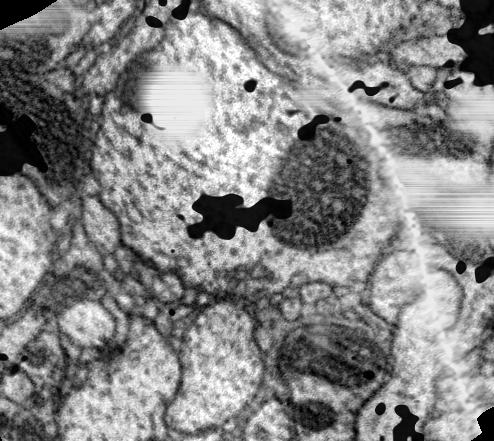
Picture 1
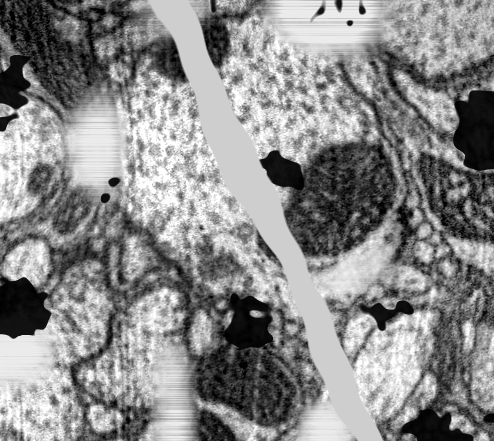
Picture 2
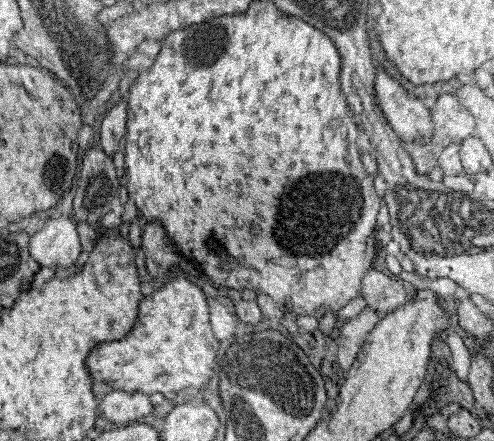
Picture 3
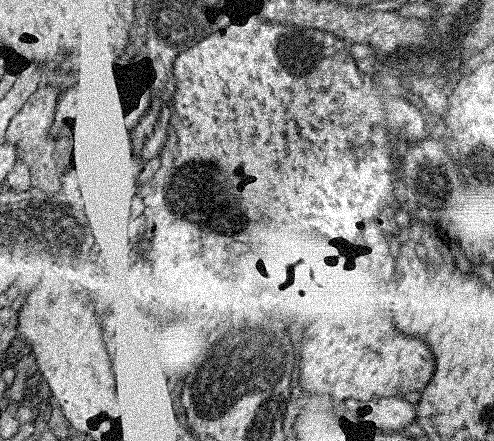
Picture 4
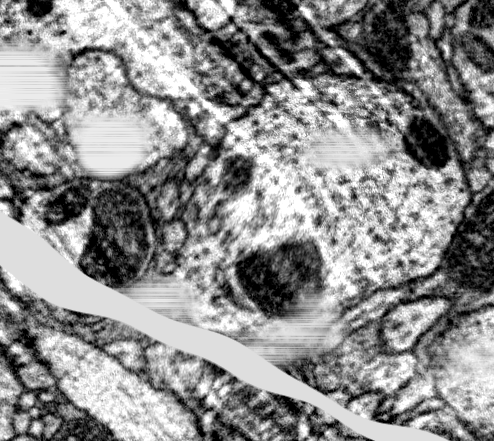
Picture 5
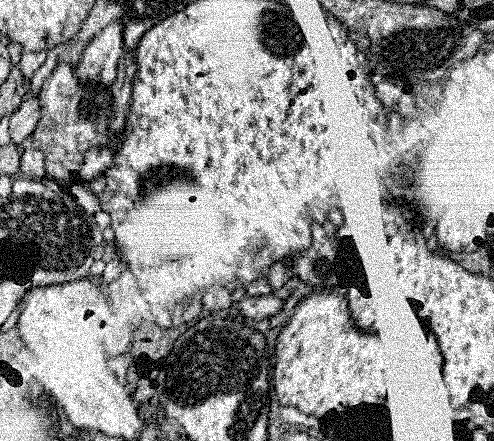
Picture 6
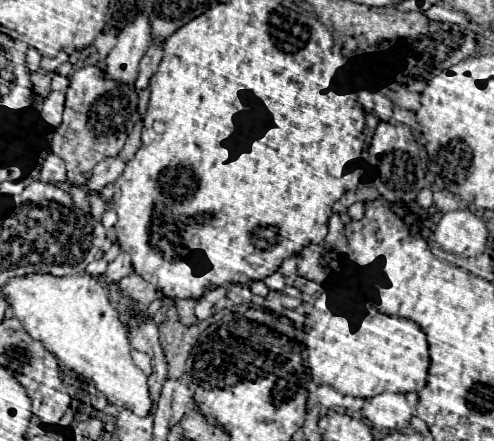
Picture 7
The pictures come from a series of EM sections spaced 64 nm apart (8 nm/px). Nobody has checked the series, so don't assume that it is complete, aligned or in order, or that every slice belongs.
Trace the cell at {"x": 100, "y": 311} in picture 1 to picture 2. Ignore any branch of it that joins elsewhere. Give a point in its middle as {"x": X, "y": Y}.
{"x": 25, "y": 265}

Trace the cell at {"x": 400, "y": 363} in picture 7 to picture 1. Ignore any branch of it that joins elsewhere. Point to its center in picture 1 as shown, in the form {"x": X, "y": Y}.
{"x": 223, "y": 375}

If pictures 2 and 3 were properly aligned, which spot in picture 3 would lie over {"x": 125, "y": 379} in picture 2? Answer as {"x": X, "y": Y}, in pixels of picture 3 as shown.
{"x": 153, "y": 365}

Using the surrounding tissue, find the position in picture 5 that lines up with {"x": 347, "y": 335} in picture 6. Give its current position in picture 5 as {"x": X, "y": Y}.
{"x": 137, "y": 96}

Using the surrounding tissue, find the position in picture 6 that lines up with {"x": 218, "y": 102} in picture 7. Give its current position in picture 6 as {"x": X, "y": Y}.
{"x": 202, "y": 101}

